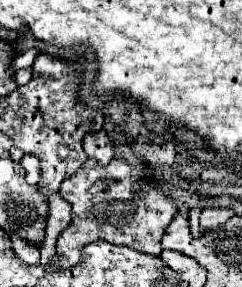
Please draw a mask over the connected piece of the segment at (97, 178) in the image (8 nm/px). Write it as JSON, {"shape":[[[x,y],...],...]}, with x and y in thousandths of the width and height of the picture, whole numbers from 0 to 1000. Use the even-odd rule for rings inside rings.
{"shape":[[[364,551],[314,606],[256,634],[248,662],[264,662],[264,697],[298,718],[298,767],[231,836],[231,878],[256,892],[256,934],[331,913],[339,857],[388,836],[438,836],[653,892],[669,878],[661,836],[736,739],[727,711],[678,669],[595,634],[587,613],[512,557],[463,557],[446,578],[413,585],[380,551]]]}

